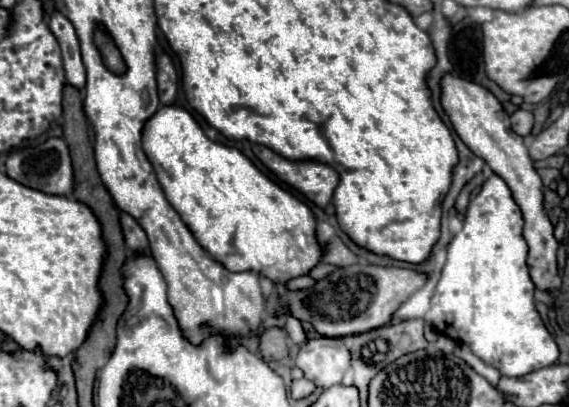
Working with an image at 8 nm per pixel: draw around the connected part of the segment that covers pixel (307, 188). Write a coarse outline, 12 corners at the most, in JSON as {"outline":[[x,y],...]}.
{"outline":[[264,145],[254,155],[284,183],[326,207],[340,181],[332,165],[290,161]]}

